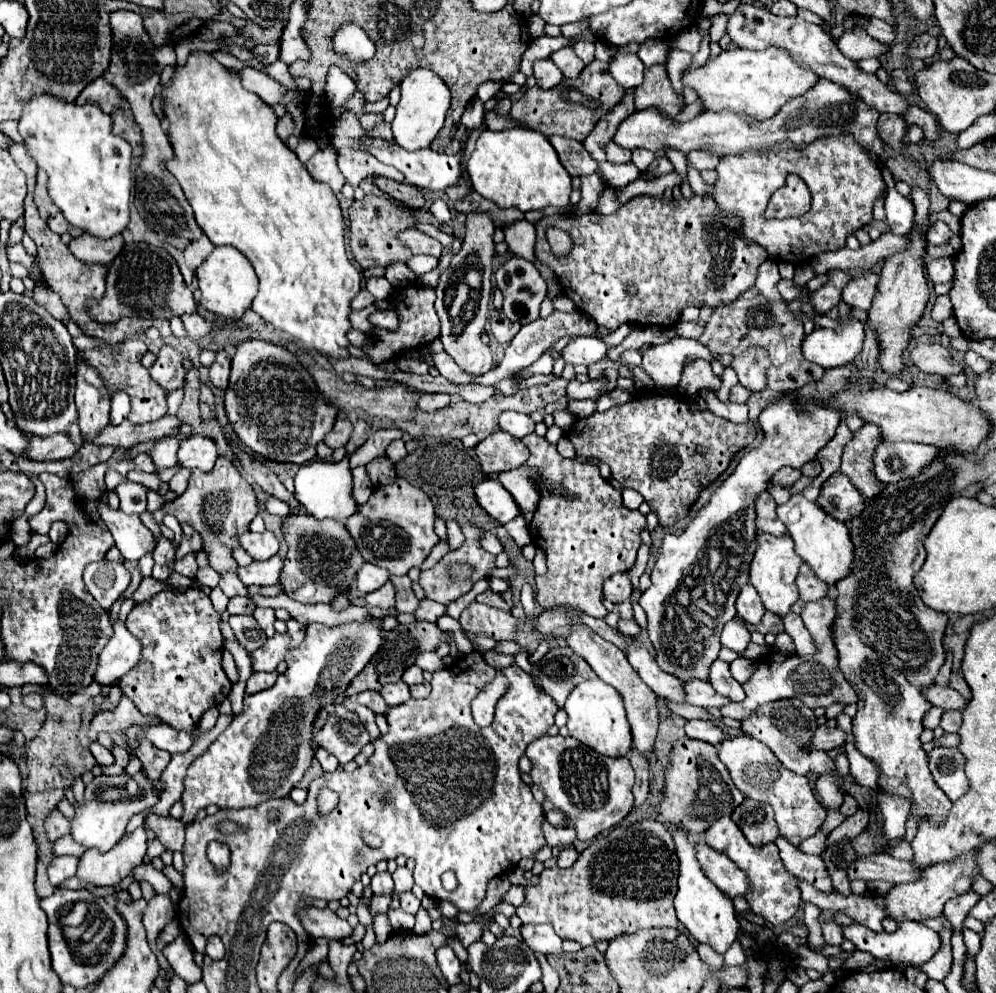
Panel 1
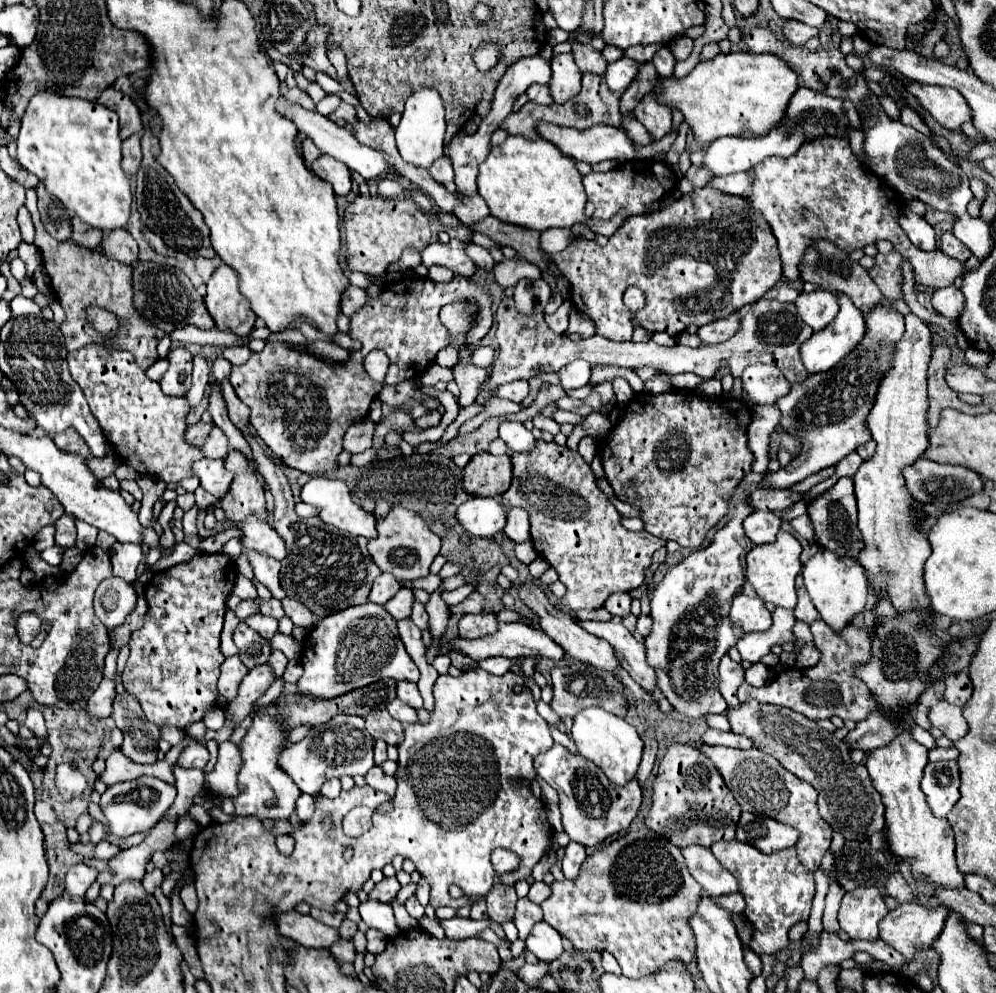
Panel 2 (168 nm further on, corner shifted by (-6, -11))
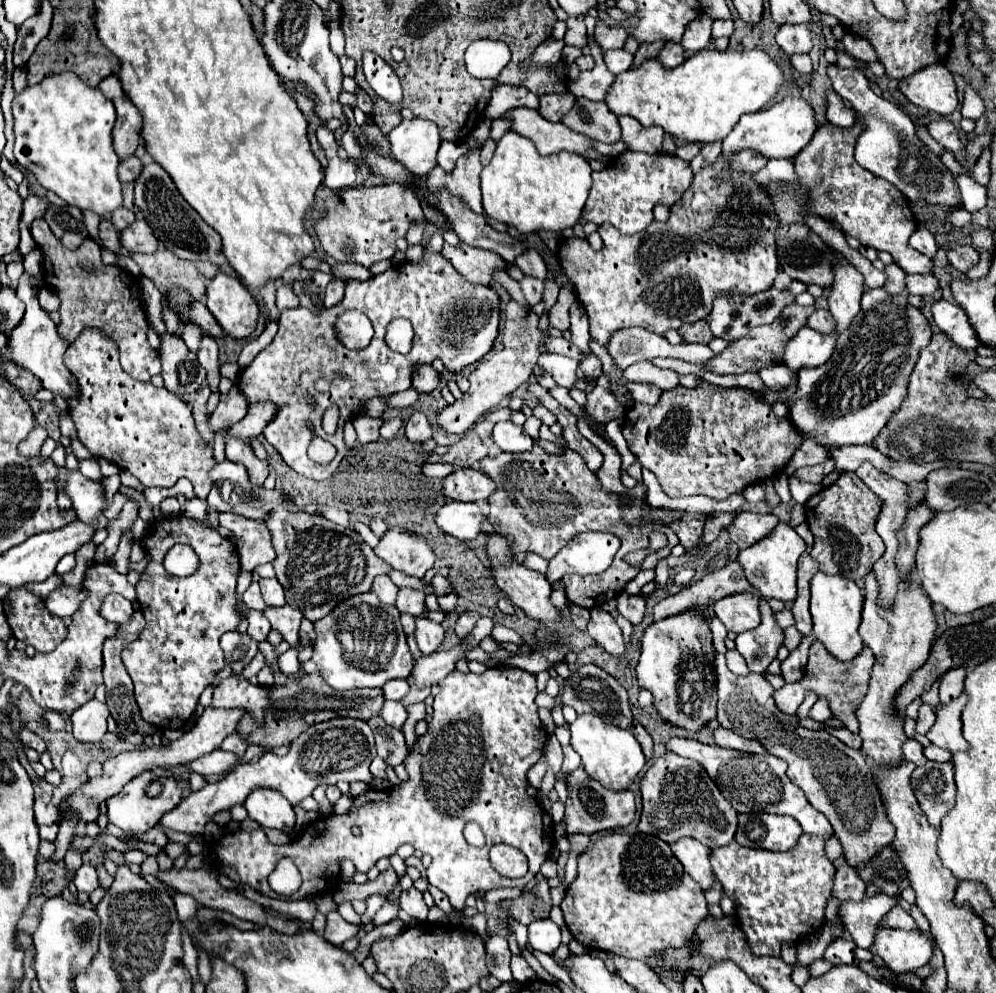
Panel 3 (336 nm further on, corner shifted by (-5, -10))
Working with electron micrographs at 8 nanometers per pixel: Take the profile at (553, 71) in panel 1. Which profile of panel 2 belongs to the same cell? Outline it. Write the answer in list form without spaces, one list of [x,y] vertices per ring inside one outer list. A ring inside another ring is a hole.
[[[530,85],[530,87],[526,89],[526,95],[528,95],[530,101],[540,103],[540,105],[550,105],[550,103],[552,103],[548,85]]]

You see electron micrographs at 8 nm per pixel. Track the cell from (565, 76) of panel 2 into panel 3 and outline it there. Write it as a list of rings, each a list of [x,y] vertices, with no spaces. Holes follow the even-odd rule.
[[[565,90],[561,94],[541,96],[539,114],[551,122],[559,122],[563,118],[563,114],[567,114],[567,110],[571,110],[573,102],[575,102],[575,96],[569,90]]]

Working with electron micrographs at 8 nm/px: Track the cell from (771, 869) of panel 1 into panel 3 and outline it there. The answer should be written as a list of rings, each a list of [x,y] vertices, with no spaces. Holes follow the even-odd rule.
[[[803,834],[797,840],[797,846],[787,852],[769,852],[759,848],[755,850],[739,846],[733,840],[731,844],[719,846],[711,852],[711,866],[717,880],[723,886],[723,892],[735,902],[735,916],[755,956],[779,956],[783,942],[799,942],[821,928],[825,902],[833,890],[833,878],[835,878],[835,866],[825,858],[821,838]]]

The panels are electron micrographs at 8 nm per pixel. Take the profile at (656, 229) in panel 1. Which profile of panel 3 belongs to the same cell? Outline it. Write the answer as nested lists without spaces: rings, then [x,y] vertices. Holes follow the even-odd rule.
[[[719,158],[715,164],[695,174],[689,190],[679,202],[671,206],[671,216],[667,222],[655,220],[643,232],[633,236],[621,234],[605,222],[598,226],[597,231],[601,238],[603,231],[610,236],[608,239],[602,238],[603,248],[599,252],[595,252],[585,238],[573,236],[561,242],[557,256],[563,270],[575,284],[577,300],[583,304],[589,316],[591,340],[607,346],[617,330],[641,326],[659,336],[665,336],[665,332],[671,328],[679,330],[683,324],[693,324],[707,318],[715,298],[731,296],[733,292],[757,294],[771,288],[779,272],[775,244],[777,226],[779,222],[775,222],[775,216],[771,210],[767,210],[767,194],[763,194],[763,186],[753,182],[753,174],[725,172],[725,160]]]

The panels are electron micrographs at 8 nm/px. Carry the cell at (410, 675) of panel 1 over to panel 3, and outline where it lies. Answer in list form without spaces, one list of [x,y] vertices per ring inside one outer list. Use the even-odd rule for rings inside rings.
[[[391,680],[383,686],[383,694],[387,700],[403,700],[409,692],[407,680]]]

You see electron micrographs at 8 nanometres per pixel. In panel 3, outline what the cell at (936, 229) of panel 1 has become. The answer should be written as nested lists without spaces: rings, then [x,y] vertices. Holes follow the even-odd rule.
[[[953,244],[947,250],[947,258],[949,258],[949,264],[959,272],[967,272],[969,268],[973,268],[979,262],[977,250],[971,248],[969,244]]]

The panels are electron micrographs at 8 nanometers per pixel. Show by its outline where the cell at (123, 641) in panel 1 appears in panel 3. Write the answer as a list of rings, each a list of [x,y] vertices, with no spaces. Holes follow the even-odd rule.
[[[97,698],[83,704],[71,714],[75,738],[79,738],[81,742],[99,742],[107,732],[107,718],[109,710]]]

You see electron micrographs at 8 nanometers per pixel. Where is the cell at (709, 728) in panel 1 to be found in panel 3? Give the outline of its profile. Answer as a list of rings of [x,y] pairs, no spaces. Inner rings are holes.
[[[717,728],[715,730],[715,744],[723,746],[723,748],[733,748],[733,750],[741,750],[741,752],[753,752],[753,754],[763,754],[765,748],[757,742],[757,740],[747,740],[727,728]]]

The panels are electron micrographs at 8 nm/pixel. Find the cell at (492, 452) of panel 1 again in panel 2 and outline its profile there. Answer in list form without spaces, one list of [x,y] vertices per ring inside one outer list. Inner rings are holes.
[[[478,453],[462,469],[462,487],[474,497],[500,497],[512,481],[512,463],[508,455],[496,457]]]

